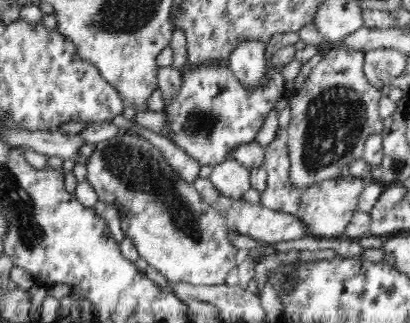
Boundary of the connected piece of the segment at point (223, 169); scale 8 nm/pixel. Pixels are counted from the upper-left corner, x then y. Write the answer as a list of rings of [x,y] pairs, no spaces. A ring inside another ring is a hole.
[[[230,158],[214,165],[208,178],[219,193],[231,199],[241,199],[250,188],[250,170]]]

